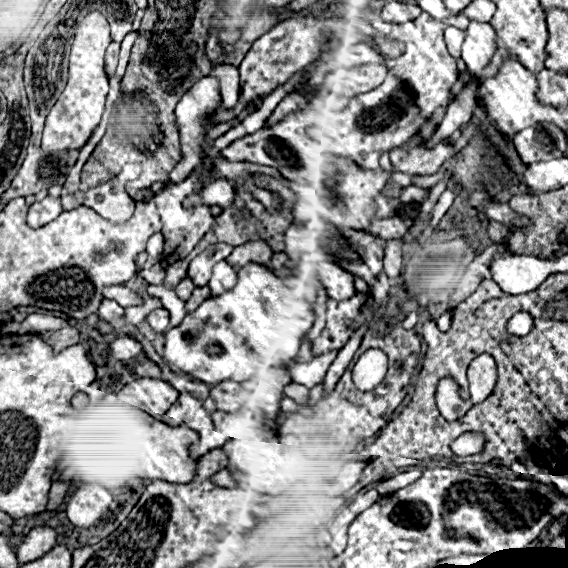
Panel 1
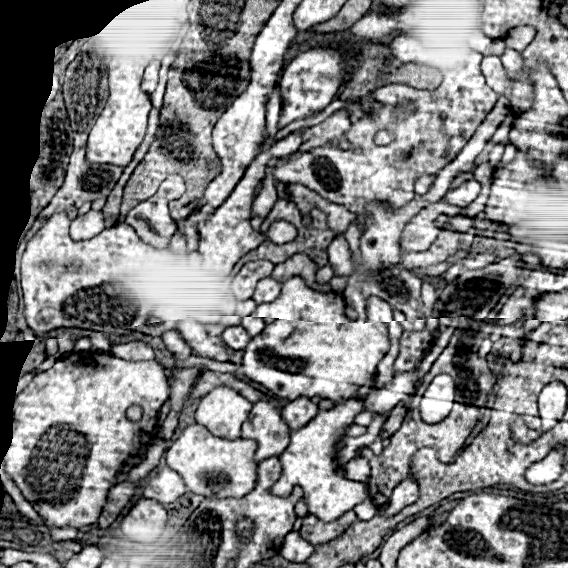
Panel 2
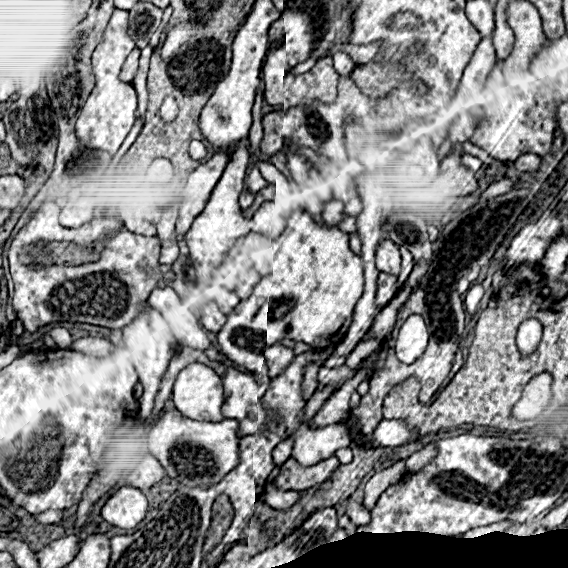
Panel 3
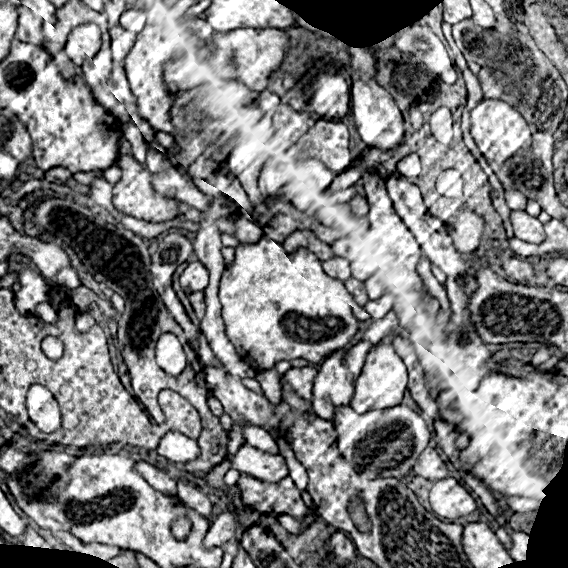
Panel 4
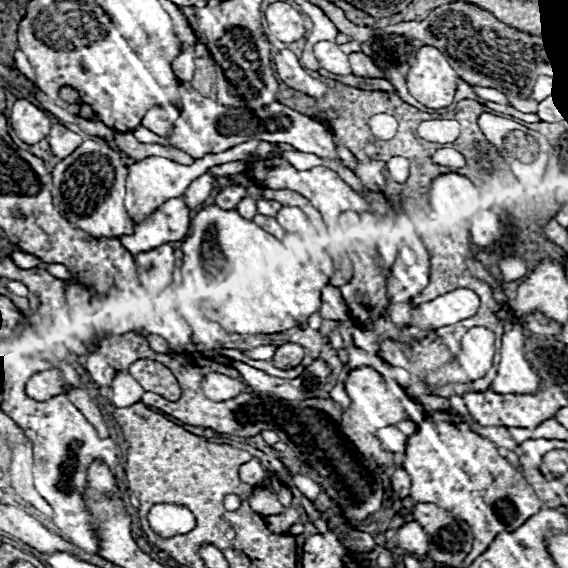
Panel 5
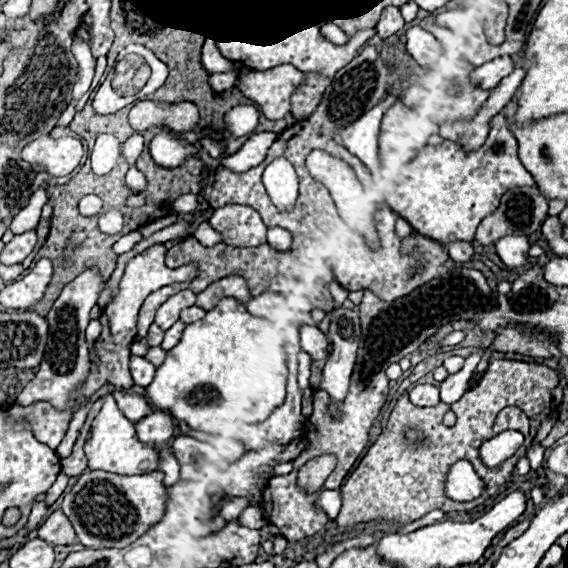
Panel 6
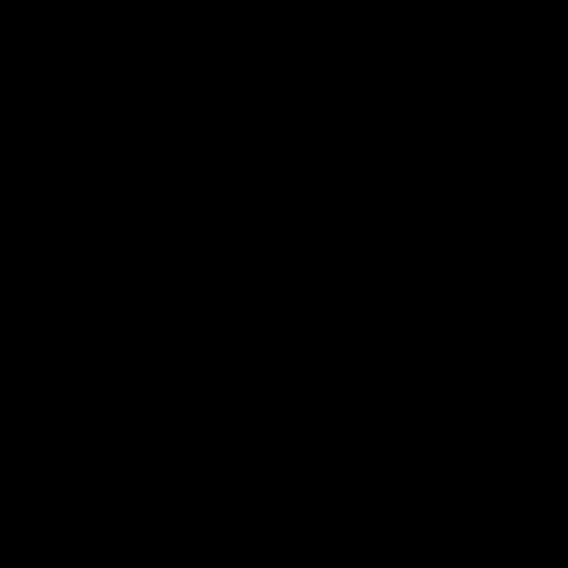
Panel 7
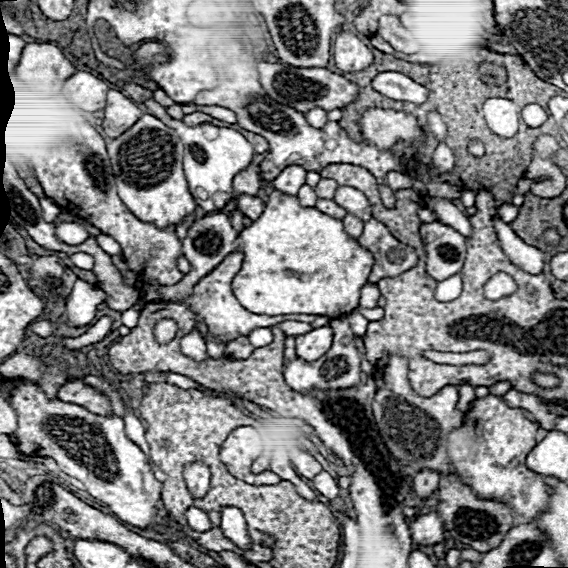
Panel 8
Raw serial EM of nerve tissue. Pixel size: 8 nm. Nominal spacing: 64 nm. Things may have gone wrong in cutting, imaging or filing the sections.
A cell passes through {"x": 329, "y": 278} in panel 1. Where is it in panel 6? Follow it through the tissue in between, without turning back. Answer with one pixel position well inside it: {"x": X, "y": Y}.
{"x": 314, "y": 343}

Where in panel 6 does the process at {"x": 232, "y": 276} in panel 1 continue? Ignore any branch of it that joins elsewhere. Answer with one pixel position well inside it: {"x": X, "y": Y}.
{"x": 192, "y": 315}

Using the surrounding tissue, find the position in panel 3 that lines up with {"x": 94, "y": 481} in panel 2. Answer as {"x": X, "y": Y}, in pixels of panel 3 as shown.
{"x": 71, "y": 466}

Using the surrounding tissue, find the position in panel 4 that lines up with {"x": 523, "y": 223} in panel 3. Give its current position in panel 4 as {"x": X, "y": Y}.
{"x": 62, "y": 237}

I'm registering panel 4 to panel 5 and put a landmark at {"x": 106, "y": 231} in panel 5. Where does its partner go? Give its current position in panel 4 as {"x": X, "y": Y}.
{"x": 335, "y": 431}

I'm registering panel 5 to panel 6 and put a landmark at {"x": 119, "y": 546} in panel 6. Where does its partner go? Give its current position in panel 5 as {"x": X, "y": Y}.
{"x": 54, "y": 205}

